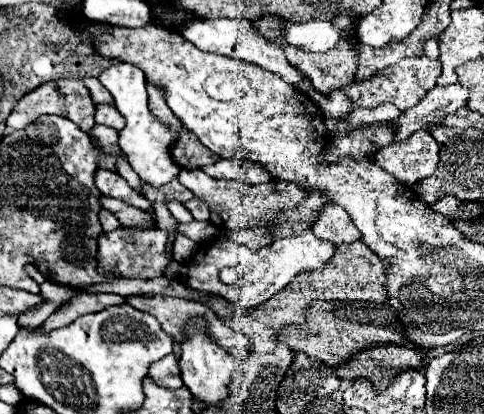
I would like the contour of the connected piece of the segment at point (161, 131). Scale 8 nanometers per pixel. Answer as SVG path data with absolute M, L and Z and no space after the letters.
M120 62L101 72L99 80L111 93L117 110L127 120L125 128L119 134L119 144L121 144L123 152L127 154L127 160L133 166L133 170L137 170L139 178L147 180L147 183L152 186L162 186L169 183L173 176L179 174L179 166L173 164L171 154L169 154L169 146L173 144L175 134L165 124L155 120L155 116L151 116L146 78L143 71L130 63Z

